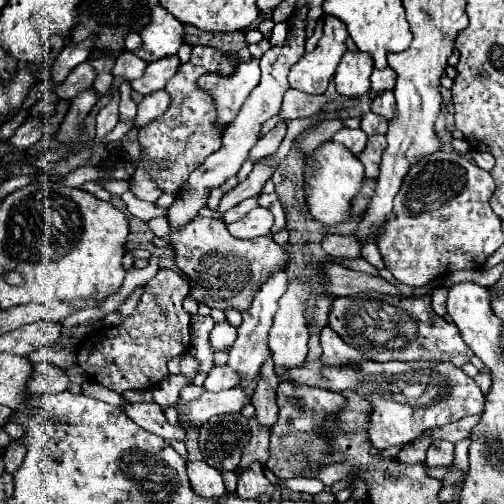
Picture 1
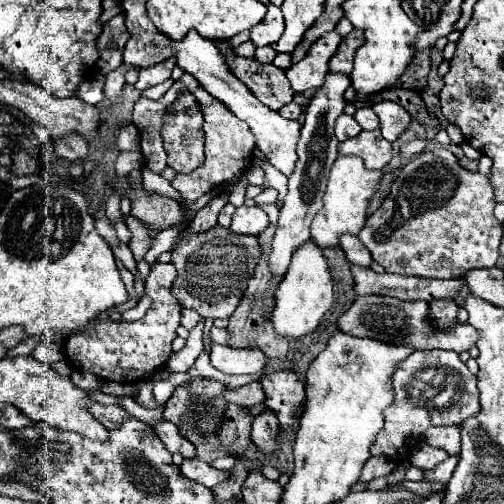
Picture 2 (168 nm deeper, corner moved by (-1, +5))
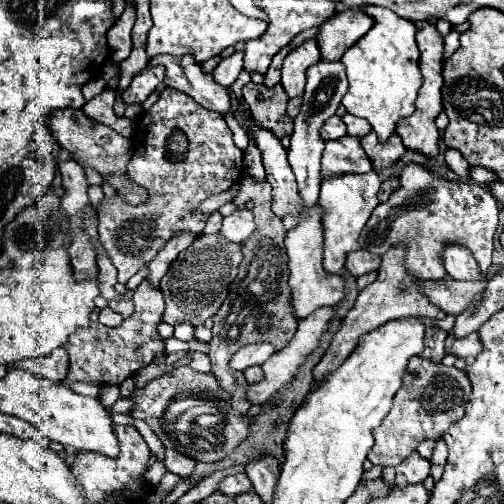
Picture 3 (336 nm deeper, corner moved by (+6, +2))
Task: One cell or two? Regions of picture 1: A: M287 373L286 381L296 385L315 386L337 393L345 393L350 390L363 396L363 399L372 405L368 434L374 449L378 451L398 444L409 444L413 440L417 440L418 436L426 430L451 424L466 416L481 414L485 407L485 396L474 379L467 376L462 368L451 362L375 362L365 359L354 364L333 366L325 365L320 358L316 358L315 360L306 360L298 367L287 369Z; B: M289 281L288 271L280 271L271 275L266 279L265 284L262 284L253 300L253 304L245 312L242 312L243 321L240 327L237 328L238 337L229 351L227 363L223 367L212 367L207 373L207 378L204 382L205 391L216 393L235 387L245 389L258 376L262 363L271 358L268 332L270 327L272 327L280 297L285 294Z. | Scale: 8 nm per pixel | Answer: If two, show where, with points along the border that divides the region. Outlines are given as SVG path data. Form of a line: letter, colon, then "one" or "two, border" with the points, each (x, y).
A: one
B: two, border (225, 364), (239, 377), (237, 386)

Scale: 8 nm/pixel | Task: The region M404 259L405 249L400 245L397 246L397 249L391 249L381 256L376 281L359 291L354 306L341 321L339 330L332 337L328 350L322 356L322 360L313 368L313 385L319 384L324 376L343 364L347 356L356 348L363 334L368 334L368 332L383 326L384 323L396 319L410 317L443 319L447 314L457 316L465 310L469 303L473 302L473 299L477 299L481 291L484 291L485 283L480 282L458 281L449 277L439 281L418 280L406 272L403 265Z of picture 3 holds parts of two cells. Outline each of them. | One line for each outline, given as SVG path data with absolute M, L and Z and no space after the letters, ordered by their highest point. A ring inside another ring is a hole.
M400 245L397 246L397 249L391 249L388 253L381 256L376 281L359 291L354 306L341 321L339 330L332 337L328 350L322 356L322 360L313 368L313 385L319 384L324 376L327 376L329 372L338 369L343 364L347 356L356 348L363 334L368 334L368 332L380 328L384 323L410 317L443 319L447 316L445 312L441 312L438 309L438 306L431 305L424 294L421 294L418 284L419 280L406 272L403 265L404 259L405 249Z
M447 277L439 281L419 280L421 294L441 312L457 316L484 291L485 283L458 281Z

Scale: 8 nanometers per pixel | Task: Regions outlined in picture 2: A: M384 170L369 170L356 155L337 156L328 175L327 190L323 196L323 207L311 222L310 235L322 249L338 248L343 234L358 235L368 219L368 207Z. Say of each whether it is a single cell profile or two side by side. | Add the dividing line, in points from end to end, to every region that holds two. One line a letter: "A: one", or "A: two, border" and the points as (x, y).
A: one

